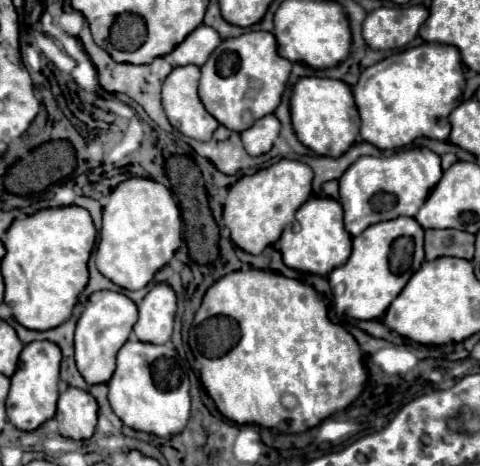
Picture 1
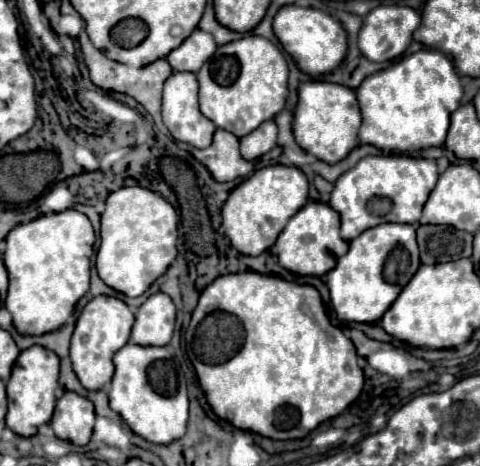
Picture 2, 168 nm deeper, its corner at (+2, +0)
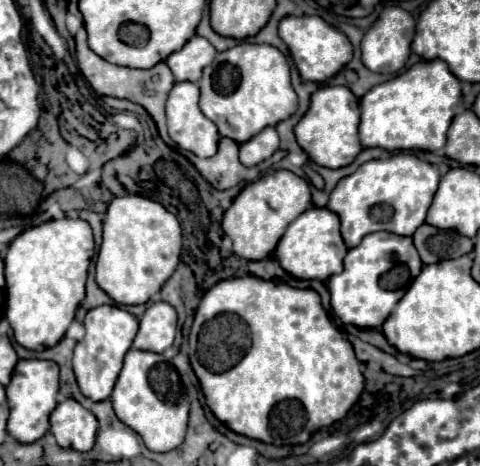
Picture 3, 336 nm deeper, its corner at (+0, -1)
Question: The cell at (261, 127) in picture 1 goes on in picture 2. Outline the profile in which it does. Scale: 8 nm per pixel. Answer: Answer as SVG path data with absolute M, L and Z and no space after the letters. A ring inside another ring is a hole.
M268 120L268 122L260 124L254 132L240 138L242 156L246 160L260 158L262 154L266 154L268 150L272 150L276 146L276 134L278 134L278 126L274 124L274 120Z

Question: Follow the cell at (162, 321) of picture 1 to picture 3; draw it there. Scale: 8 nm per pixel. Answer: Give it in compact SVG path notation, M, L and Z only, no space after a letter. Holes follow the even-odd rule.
M158 301L146 309L140 319L140 331L134 339L134 349L162 353L174 343L176 311L170 303Z

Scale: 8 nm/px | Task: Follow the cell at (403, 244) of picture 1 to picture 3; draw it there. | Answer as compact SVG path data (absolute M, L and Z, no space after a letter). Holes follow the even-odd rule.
M378 231L378 233L366 235L358 247L348 249L348 255L344 257L344 271L338 275L332 275L328 279L333 314L342 319L344 323L356 325L362 329L380 327L392 313L394 305L404 297L404 293L400 293L404 289L390 291L380 285L380 277L386 275L388 271L392 271L396 265L406 265L412 279L420 273L422 261L418 257L418 251L416 251L412 239L394 235L388 231Z

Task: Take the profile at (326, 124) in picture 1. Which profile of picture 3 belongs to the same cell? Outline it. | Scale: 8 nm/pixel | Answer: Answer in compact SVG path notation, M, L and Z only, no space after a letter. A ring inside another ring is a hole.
M320 87L310 101L306 115L294 127L294 135L298 145L306 151L306 155L322 167L340 169L350 165L356 155L362 151L358 139L358 123L360 123L360 101L348 87Z

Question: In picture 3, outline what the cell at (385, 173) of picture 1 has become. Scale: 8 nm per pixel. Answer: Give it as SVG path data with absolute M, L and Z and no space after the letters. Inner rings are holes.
M398 153L388 159L374 159L360 165L334 187L326 207L340 217L342 239L348 247L356 247L364 235L374 231L412 237L426 219L438 183L440 173L432 163L422 161L412 153Z

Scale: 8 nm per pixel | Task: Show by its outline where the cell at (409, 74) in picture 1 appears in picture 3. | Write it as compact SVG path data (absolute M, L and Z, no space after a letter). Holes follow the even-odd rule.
M440 59L420 61L402 75L372 87L362 99L360 143L386 151L438 151L446 143L446 131L460 107L460 79Z

